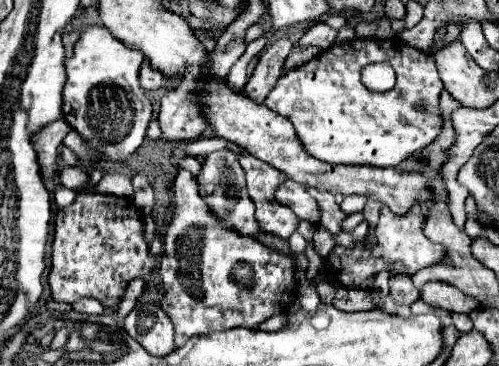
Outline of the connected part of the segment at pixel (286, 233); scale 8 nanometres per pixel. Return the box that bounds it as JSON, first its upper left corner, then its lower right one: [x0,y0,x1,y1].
[239,154,299,240]

